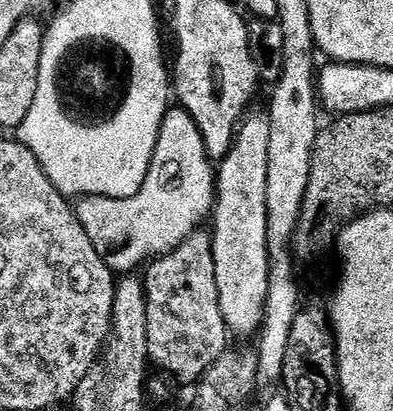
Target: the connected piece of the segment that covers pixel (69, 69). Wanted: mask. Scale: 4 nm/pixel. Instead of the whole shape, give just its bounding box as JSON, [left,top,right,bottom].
[56,37,134,128]

